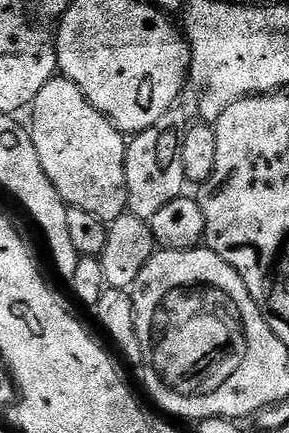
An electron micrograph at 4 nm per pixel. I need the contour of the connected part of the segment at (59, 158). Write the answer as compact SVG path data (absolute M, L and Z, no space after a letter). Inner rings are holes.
M54 75L45 84L43 91L35 95L31 106L33 118L27 121L31 139L35 143L35 151L39 155L39 163L43 163L43 171L47 171L47 179L59 191L70 209L87 211L87 215L95 215L102 223L119 219L129 207L127 199L127 171L125 170L126 134L119 132L103 114L95 111L91 103L87 103L87 95L75 87L63 76Z

